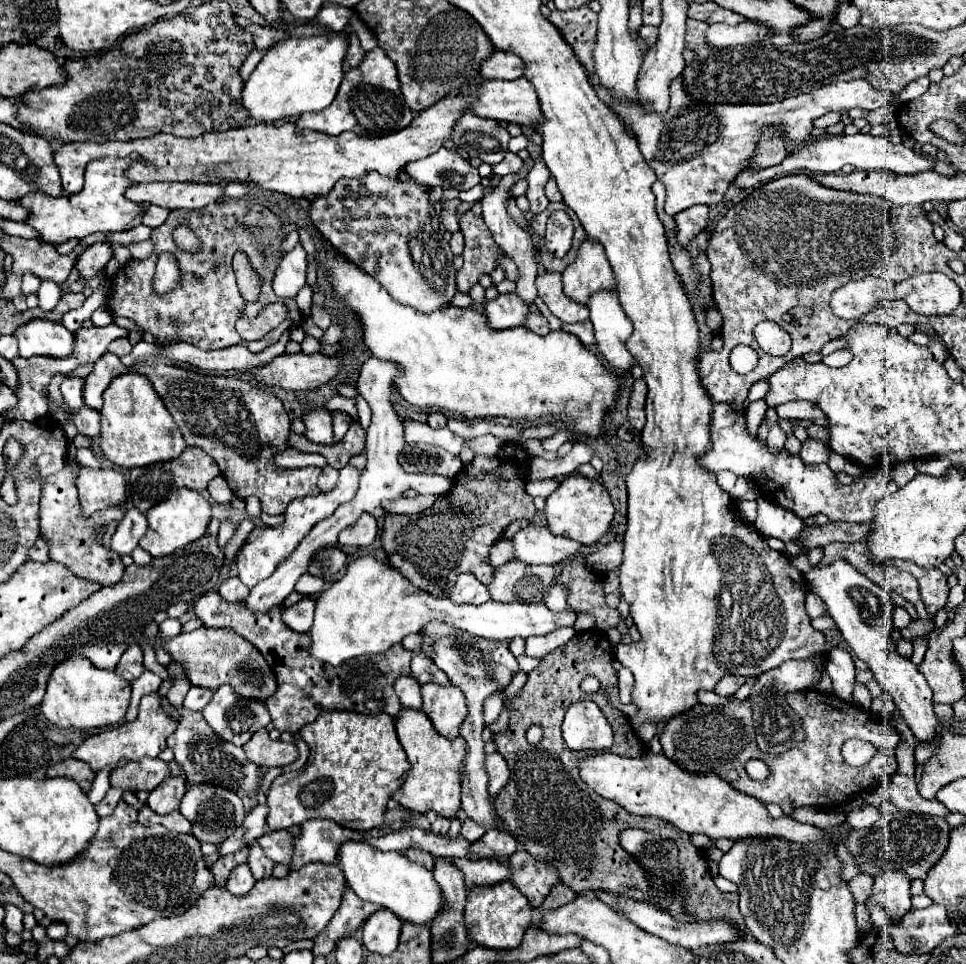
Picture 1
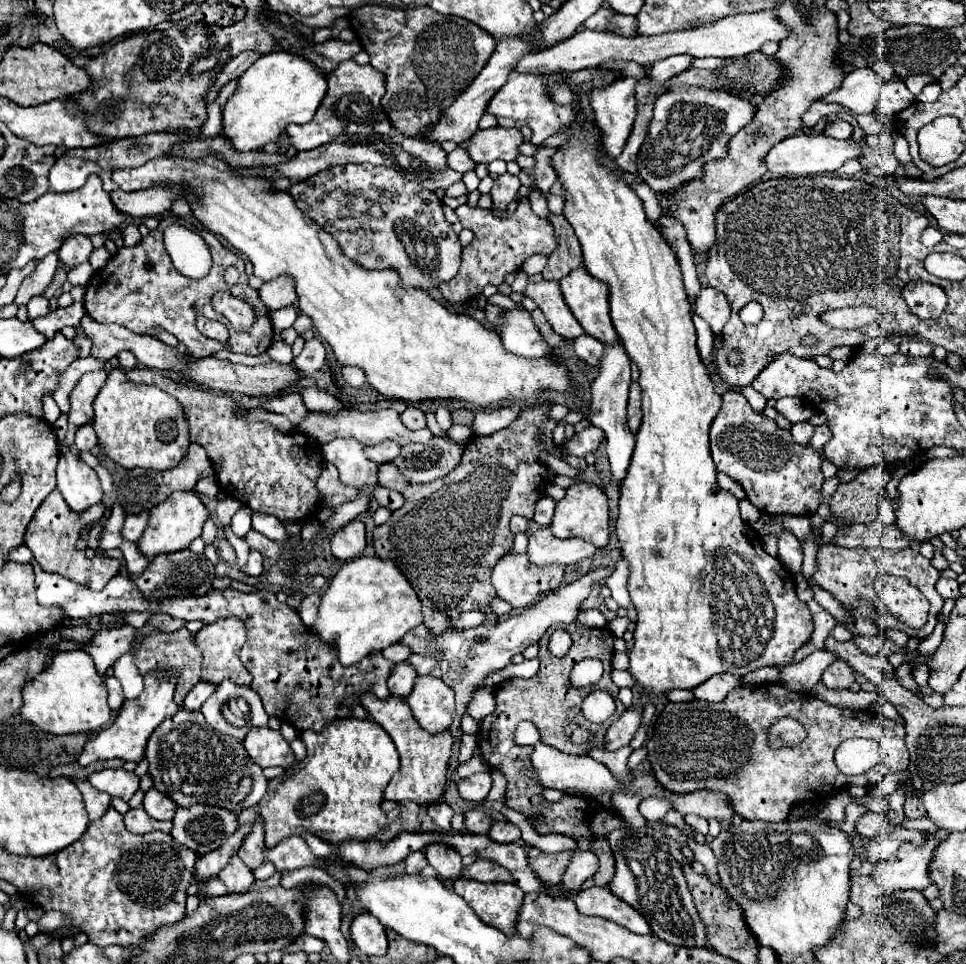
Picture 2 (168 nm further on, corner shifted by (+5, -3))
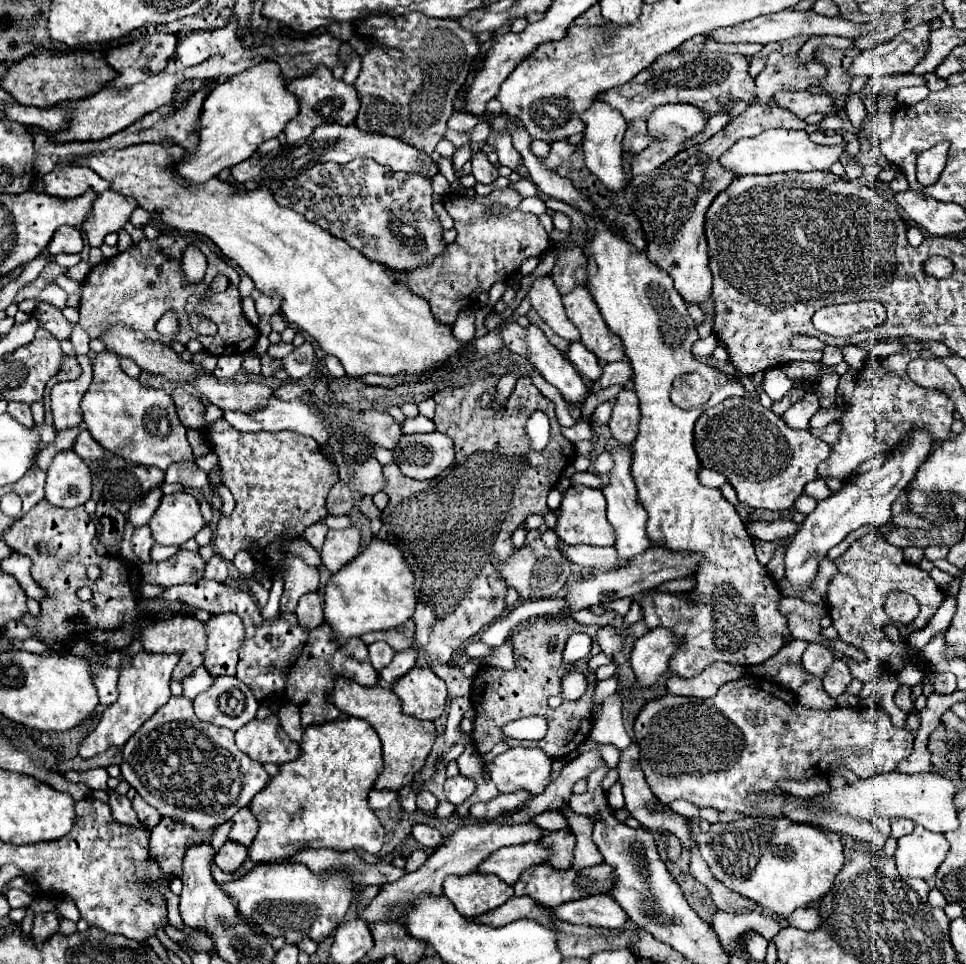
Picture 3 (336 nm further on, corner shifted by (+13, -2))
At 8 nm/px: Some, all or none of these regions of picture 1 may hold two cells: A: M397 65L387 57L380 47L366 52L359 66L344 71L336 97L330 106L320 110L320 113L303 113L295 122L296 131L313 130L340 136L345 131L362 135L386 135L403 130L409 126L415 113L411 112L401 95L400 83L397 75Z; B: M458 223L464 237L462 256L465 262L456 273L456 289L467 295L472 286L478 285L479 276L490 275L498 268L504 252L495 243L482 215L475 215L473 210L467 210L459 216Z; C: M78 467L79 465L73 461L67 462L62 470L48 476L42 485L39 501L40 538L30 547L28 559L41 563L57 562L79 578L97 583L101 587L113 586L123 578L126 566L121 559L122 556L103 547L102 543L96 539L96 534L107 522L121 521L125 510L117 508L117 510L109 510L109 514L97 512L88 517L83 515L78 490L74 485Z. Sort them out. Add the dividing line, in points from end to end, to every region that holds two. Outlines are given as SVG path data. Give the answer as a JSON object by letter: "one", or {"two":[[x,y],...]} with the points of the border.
{"A":"one","B":"one","C":{"two":[[40,536],[48,546],[48,557],[50,560]]}}

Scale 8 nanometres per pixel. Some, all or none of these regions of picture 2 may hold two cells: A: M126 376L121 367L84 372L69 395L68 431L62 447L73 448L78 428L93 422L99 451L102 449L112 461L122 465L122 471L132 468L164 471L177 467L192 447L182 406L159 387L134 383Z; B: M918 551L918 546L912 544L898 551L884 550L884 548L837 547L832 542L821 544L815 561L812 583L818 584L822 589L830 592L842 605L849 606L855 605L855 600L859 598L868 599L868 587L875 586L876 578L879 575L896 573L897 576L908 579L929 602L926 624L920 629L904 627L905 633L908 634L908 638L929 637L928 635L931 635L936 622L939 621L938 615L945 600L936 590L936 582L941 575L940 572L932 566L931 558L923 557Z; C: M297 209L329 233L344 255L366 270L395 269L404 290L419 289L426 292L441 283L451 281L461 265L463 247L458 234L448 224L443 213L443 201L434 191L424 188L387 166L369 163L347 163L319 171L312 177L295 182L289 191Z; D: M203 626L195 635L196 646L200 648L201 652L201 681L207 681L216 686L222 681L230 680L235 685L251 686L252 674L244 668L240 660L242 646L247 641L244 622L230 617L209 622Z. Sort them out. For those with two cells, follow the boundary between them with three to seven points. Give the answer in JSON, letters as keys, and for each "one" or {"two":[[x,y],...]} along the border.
{"A":{"two":[[108,369],[105,382],[92,402],[93,421]]},"B":"one","C":"one","D":"one"}

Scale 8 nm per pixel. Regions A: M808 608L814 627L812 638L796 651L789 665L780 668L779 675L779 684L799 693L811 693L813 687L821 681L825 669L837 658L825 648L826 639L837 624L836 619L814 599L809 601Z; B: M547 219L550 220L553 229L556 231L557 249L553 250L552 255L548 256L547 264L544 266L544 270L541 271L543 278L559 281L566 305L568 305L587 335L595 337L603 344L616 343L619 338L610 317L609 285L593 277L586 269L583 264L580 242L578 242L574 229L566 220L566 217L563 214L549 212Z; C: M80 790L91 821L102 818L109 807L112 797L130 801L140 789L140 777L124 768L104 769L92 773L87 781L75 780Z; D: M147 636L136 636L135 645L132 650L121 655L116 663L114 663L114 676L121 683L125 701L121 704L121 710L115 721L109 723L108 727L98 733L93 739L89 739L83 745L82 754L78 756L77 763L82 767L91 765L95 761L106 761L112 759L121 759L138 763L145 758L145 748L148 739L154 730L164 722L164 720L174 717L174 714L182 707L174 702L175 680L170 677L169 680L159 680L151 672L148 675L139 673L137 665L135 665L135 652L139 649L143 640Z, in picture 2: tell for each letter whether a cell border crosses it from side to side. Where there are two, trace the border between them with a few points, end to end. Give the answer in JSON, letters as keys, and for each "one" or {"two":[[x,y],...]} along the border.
{"A":{"two":[[824,648],[814,650],[799,660],[793,660]]},"B":{"two":[[583,264],[573,268],[558,280]]},"C":{"two":[[87,780],[90,784],[99,790],[105,791],[111,797]]},"D":{"two":[[143,676],[142,690],[139,695],[125,700]]}}

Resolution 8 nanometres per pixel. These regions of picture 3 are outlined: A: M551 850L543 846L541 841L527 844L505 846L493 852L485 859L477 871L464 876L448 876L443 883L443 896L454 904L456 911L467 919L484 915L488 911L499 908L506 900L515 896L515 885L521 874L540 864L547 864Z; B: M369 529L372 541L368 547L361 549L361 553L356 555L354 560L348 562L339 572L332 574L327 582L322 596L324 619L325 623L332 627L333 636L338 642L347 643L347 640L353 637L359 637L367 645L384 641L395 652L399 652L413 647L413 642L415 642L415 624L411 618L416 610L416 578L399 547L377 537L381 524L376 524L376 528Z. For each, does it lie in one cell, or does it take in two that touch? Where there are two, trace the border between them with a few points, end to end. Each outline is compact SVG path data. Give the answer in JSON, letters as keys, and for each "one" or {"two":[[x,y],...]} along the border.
{"A":{"two":[[476,871],[497,875],[513,886]]},"B":{"two":[[410,619],[407,619],[399,626],[387,630],[369,631],[359,637]]}}

